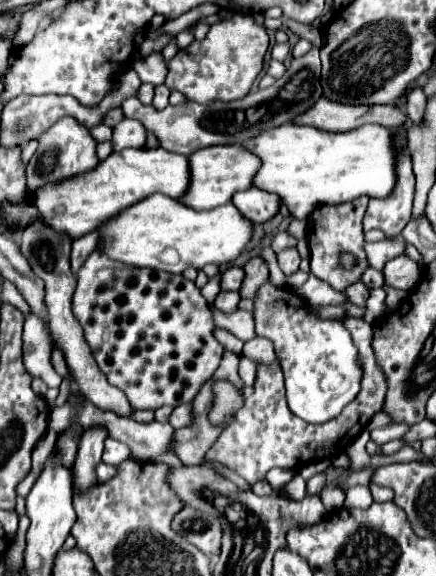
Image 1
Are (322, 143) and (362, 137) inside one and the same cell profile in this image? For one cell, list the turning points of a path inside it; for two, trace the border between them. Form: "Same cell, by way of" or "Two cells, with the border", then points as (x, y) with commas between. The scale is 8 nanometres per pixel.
Same cell, by way of (328, 146)

